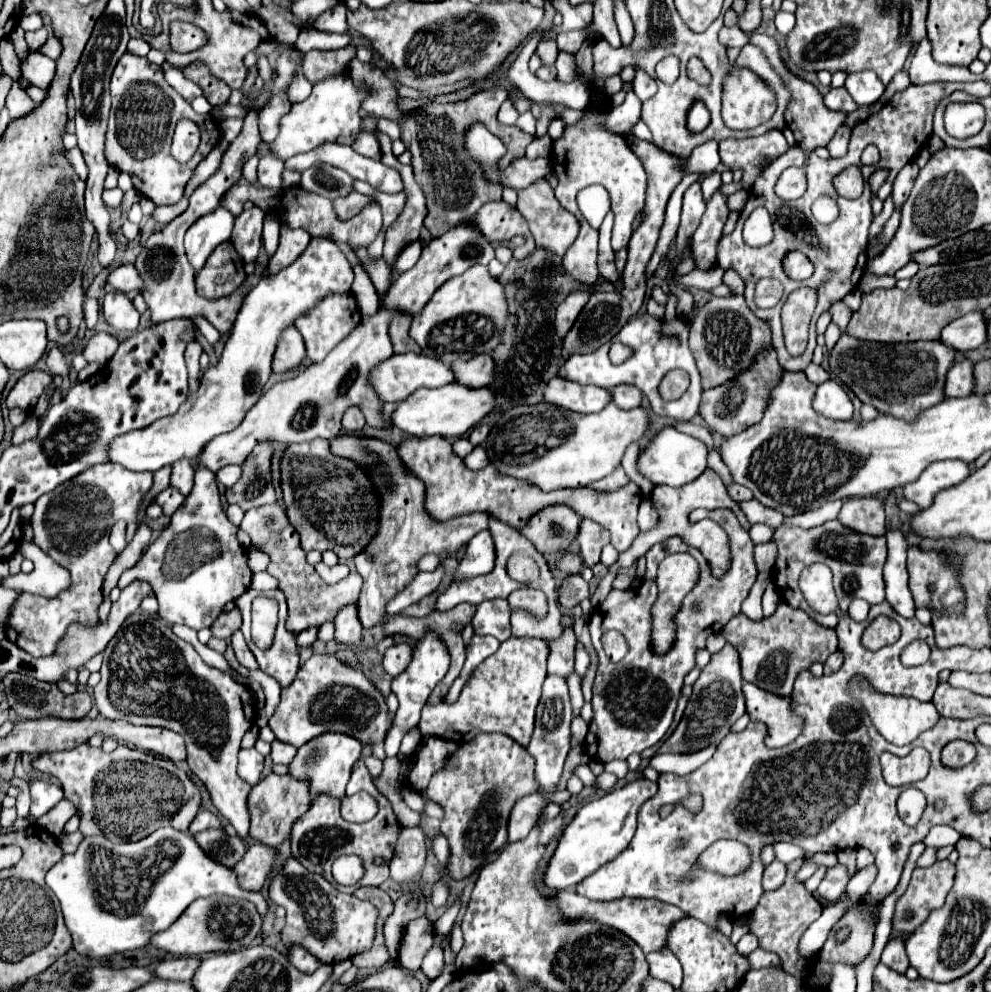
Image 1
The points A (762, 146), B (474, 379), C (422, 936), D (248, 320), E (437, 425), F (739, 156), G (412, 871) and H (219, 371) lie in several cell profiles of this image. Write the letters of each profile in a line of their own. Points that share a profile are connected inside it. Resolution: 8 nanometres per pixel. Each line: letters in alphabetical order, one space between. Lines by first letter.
A F
B
C
D H
E
G

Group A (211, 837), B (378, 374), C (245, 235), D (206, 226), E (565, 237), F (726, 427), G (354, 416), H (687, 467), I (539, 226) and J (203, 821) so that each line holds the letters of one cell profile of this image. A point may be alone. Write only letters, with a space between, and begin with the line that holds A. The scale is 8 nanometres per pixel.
A
B
C
D
E I
F
G
H
J

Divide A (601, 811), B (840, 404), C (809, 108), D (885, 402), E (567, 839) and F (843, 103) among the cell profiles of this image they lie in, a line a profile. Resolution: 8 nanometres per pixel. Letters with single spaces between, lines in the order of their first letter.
A E
B
C
D
F

